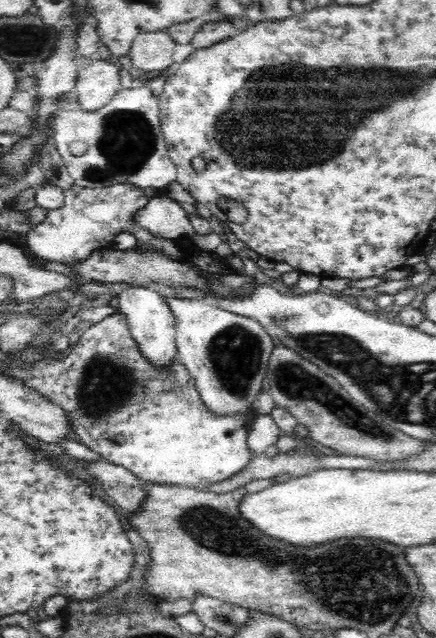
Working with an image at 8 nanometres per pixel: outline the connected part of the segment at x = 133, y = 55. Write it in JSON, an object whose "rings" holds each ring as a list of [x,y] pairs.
{"rings":[[[167,30],[146,31],[138,34],[131,43],[129,57],[133,65],[143,69],[147,76],[161,74],[175,66],[179,45]]]}

